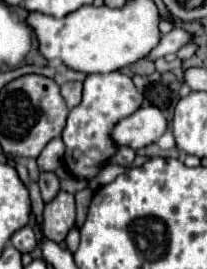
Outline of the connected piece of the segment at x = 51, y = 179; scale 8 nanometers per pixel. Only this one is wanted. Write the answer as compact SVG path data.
M41 174L39 176L39 188L41 188L43 202L49 204L59 192L59 178L55 174Z

